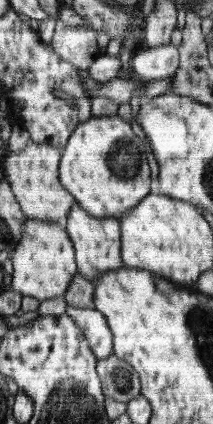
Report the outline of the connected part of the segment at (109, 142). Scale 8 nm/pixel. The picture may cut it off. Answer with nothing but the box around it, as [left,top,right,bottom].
[59,113,150,219]

